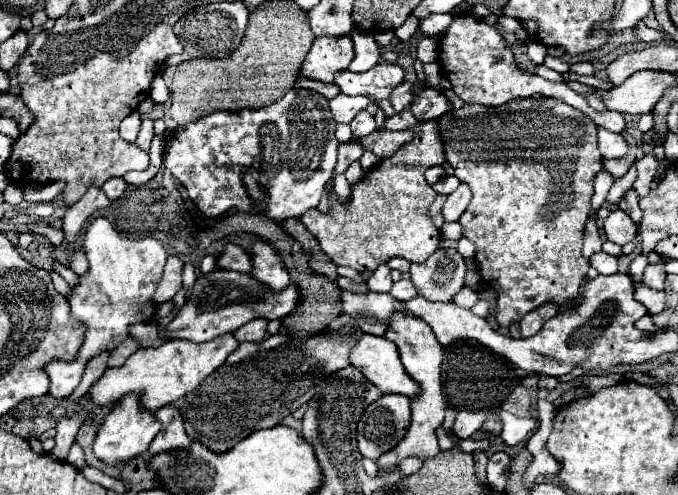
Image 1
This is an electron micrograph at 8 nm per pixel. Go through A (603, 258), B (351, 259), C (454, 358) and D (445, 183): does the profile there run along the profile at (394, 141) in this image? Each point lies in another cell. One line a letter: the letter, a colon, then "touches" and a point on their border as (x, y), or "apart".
A: apart
B: touches (403, 144)
C: apart
D: apart

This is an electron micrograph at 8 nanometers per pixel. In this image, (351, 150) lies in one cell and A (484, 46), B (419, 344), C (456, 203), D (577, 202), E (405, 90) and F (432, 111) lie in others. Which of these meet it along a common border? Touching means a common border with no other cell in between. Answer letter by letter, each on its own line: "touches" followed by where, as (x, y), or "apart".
A: apart
B: apart
C: apart
D: apart
E: apart
F: apart

